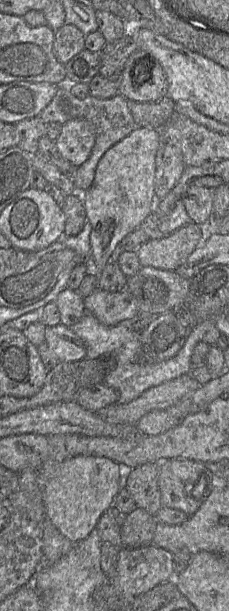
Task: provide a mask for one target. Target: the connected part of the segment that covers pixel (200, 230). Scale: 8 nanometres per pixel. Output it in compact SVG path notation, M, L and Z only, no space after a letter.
M191 223L162 238L149 239L136 249L140 265L175 271L205 236L206 226Z

